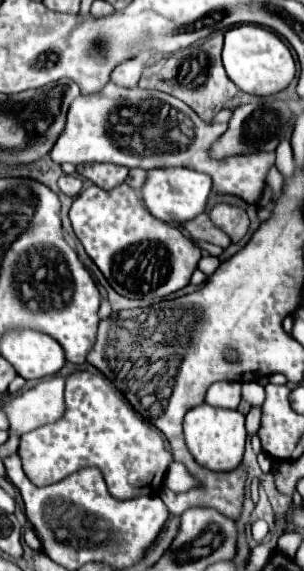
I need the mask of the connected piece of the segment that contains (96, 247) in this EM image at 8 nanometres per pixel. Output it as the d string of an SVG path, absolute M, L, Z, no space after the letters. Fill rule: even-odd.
M125 183L109 191L97 185L85 189L73 201L69 217L87 255L123 297L163 299L189 283L201 259L199 249L181 233L180 227L153 217Z

